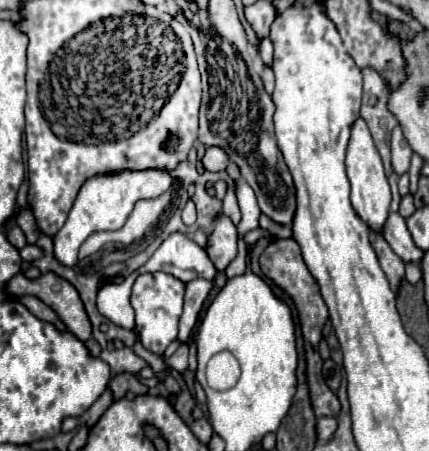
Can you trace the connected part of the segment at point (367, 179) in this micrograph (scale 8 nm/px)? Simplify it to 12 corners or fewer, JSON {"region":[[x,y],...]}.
{"region":[[363,119],[347,149],[355,213],[383,233],[391,189]]}

